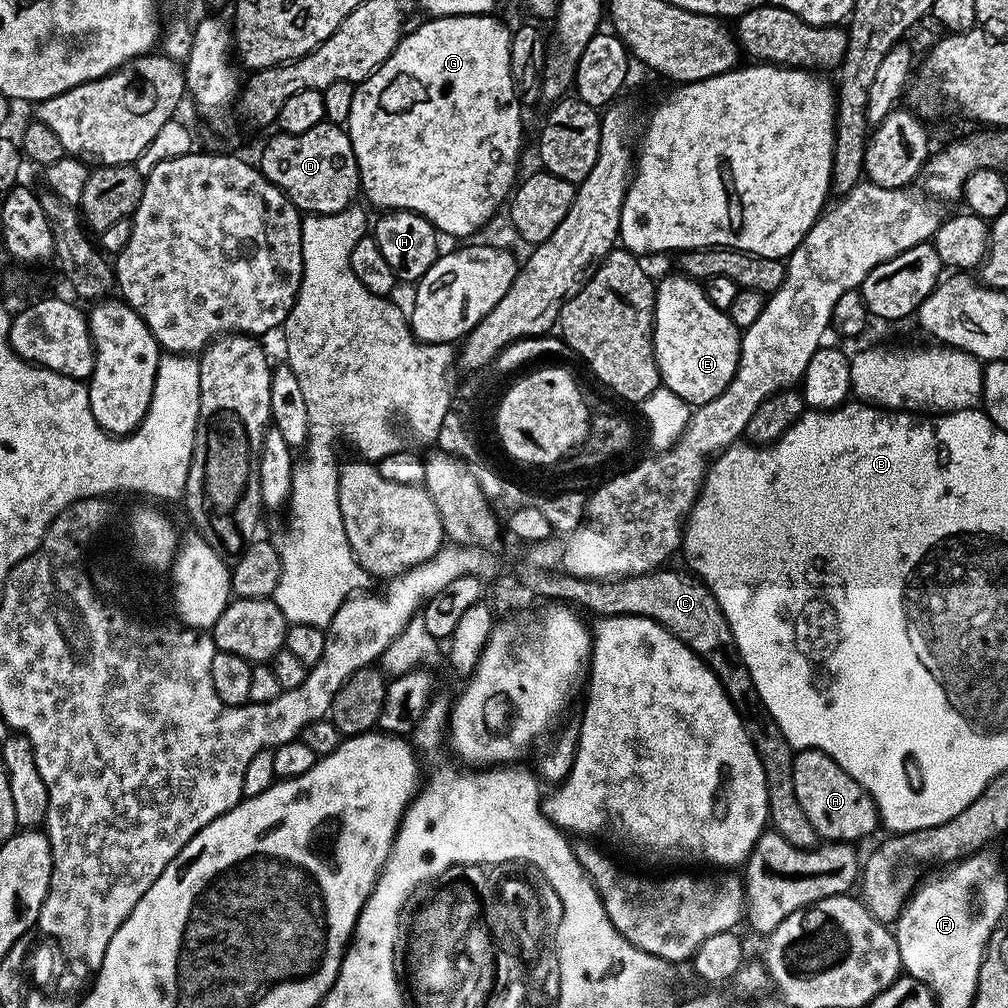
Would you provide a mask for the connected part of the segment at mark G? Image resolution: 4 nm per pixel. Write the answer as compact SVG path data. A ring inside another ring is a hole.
M495 15L491 16L437 16L435 18L425 19L425 24L420 24L412 33L401 35L398 46L390 54L390 58L386 58L386 62L382 62L382 66L376 72L361 80L356 85L356 93L354 94L354 102L350 105L350 118L346 125L346 131L350 142L354 146L354 158L358 162L358 170L360 171L360 186L363 195L368 195L368 200L372 204L377 204L380 210L403 210L406 212L417 212L419 216L424 216L436 227L437 233L448 236L472 236L502 205L509 199L510 193L513 191L514 185L517 183L516 167L520 164L520 147L524 144L524 120L520 117L522 105L518 102L518 98L514 94L514 82L510 78L510 42L512 41L512 32L502 21L496 20Z

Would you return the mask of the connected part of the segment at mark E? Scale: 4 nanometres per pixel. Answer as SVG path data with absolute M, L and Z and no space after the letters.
M675 274L656 284L656 320L652 324L652 345L660 371L660 382L689 406L699 406L718 398L736 377L740 357L741 329L734 326L727 312L718 310L706 298L703 287L689 276Z

